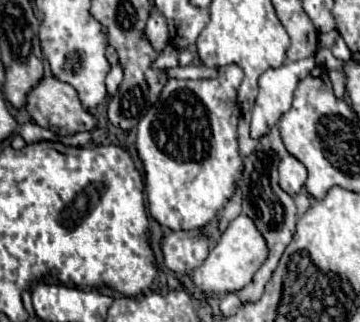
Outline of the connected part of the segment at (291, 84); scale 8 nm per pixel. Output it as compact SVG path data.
M305 58L261 74L259 96L255 100L251 118L251 138L263 138L273 126L279 124L281 116L291 108L293 92L299 80L309 76L313 68L315 58Z

